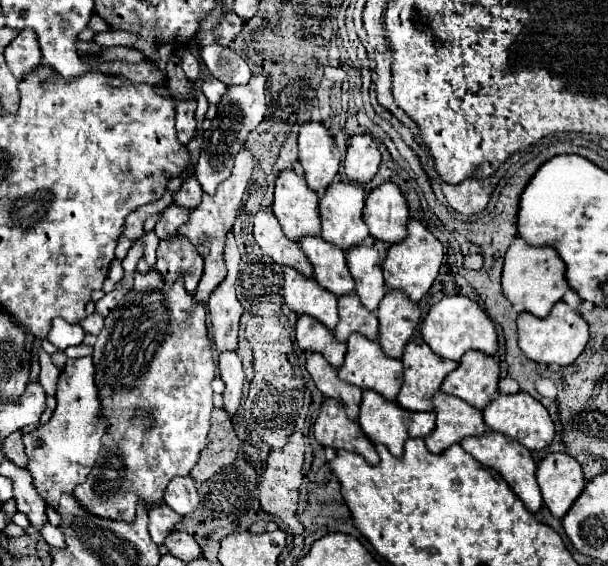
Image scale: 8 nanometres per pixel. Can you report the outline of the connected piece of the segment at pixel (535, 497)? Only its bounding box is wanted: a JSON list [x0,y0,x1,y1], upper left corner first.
[460,432,542,512]

